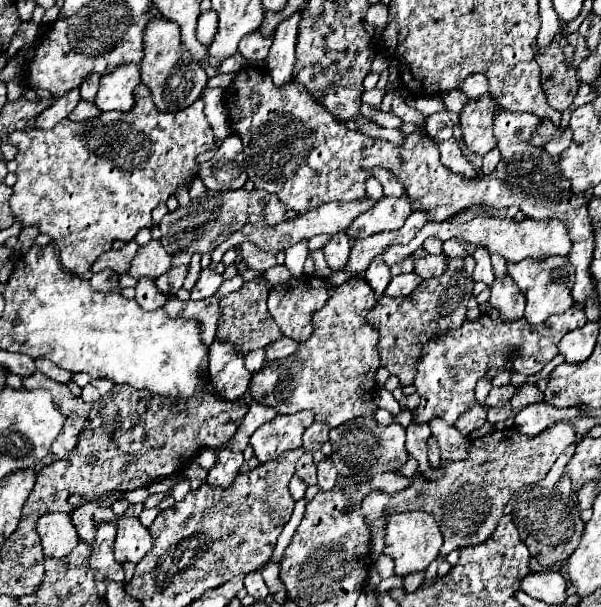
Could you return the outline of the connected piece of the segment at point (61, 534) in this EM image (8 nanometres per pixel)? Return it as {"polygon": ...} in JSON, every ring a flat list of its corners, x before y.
{"polygon":[[44,513,36,529,46,557,64,557,80,541,68,513]]}

